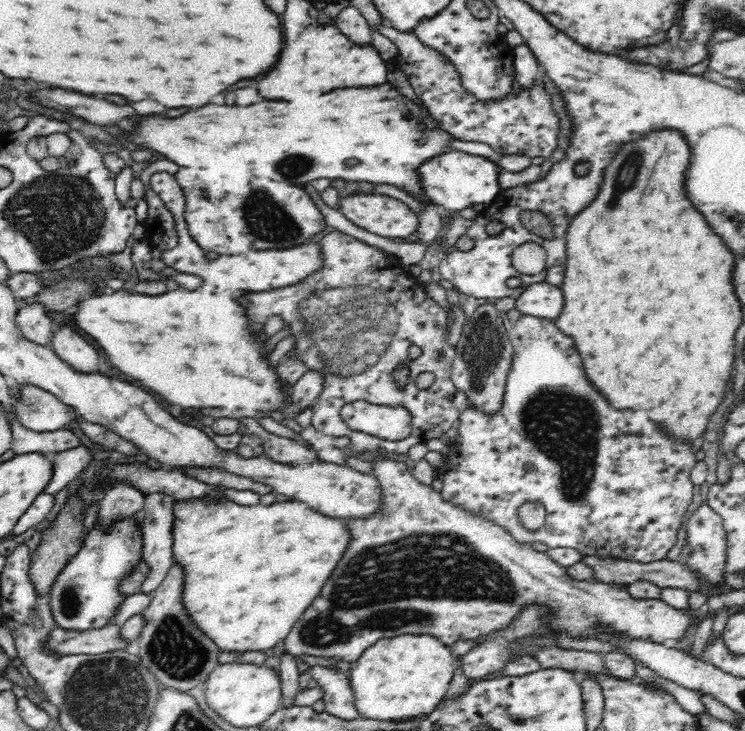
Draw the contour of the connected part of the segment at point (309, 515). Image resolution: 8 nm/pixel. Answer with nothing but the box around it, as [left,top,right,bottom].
[174,499,354,651]

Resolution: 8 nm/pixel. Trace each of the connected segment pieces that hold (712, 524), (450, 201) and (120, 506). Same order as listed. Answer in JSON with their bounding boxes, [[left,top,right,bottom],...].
[[685,503,727,584],[420,150,502,213],[95,479,146,525]]

